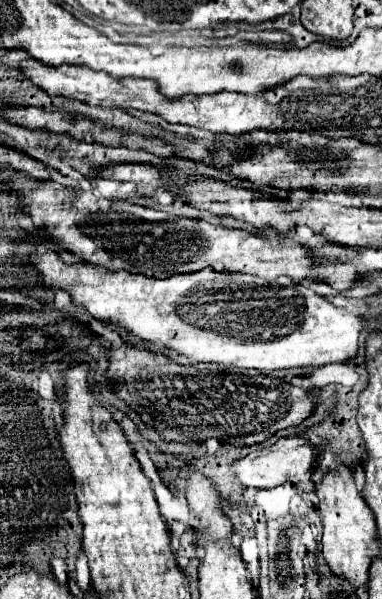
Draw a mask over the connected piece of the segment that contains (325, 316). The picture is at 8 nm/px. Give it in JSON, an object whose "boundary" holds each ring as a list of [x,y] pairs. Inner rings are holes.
{"boundary":[[[21,241],[17,255],[31,259],[51,291],[63,289],[73,301],[85,307],[95,319],[121,325],[125,331],[157,347],[169,347],[193,363],[217,367],[241,367],[279,371],[293,367],[321,367],[349,361],[357,355],[361,317],[337,309],[319,295],[293,299],[261,299],[231,303],[189,303],[189,275],[153,279],[127,271],[105,271],[89,263],[63,263],[59,253],[47,251],[41,243]]]}

